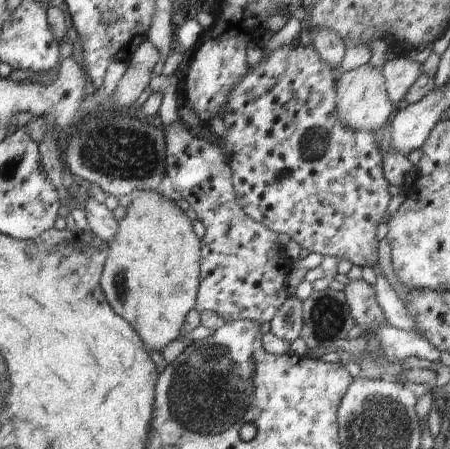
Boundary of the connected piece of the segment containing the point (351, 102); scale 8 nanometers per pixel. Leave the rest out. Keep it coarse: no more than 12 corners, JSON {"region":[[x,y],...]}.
{"region":[[369,63],[336,81],[344,128],[378,135],[396,111]]}

